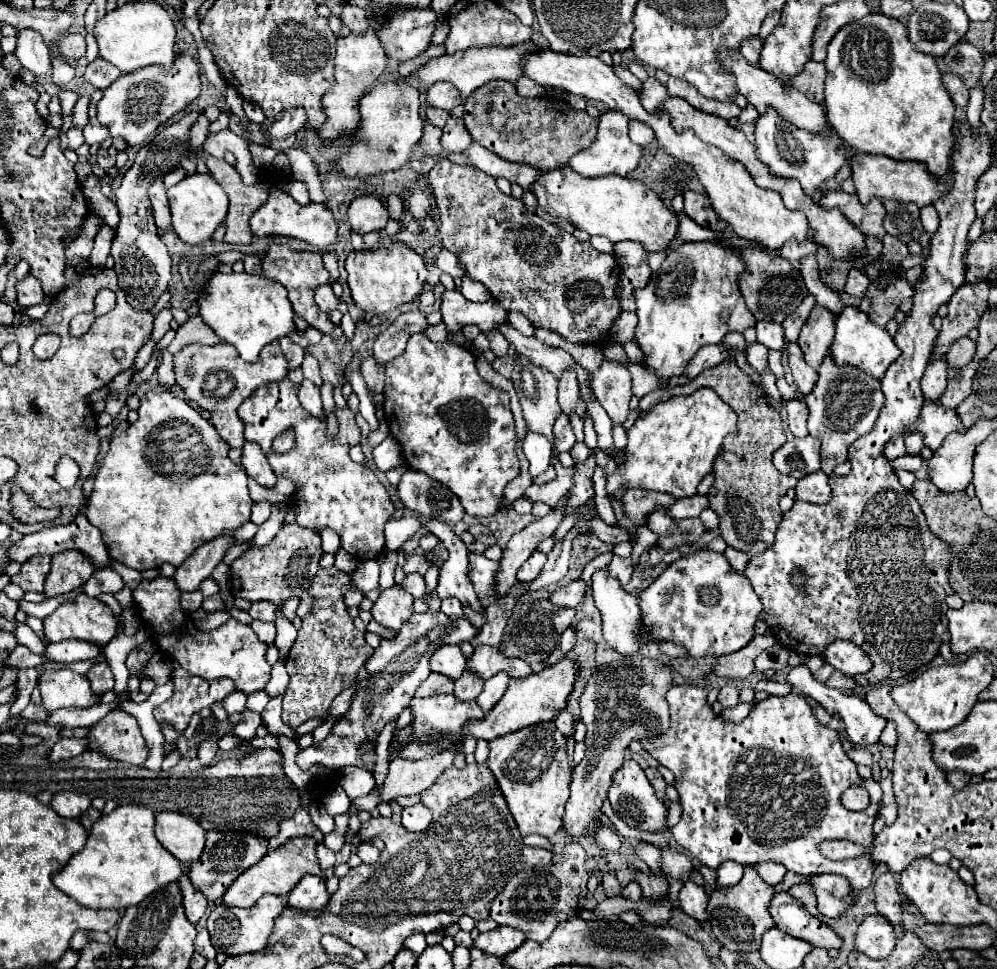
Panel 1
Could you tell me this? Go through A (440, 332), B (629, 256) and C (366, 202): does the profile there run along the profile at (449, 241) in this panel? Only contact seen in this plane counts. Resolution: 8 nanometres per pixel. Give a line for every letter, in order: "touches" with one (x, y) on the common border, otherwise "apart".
A: apart
B: touches (616, 260)
C: apart

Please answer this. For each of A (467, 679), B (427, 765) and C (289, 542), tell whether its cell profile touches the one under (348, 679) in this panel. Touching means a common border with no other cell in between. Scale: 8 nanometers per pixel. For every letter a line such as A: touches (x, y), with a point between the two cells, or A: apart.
A: apart
B: apart
C: touches (312, 579)

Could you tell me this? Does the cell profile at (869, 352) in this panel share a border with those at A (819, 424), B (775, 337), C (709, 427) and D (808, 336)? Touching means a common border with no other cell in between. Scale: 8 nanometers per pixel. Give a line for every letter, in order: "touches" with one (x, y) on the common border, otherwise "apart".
A: touches (854, 366)
B: apart
C: apart
D: touches (833, 336)

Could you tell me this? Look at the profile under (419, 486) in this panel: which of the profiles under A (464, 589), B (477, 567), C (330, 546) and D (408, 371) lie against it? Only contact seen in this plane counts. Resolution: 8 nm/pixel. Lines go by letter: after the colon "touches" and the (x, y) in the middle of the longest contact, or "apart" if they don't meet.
A: touches (440, 520)
B: apart
C: apart
D: touches (443, 485)

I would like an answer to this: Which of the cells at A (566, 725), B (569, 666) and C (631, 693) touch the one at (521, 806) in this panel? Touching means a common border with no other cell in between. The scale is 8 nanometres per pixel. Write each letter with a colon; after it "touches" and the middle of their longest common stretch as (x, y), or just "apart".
A: touches (559, 730)
B: touches (520, 729)
C: touches (568, 797)

